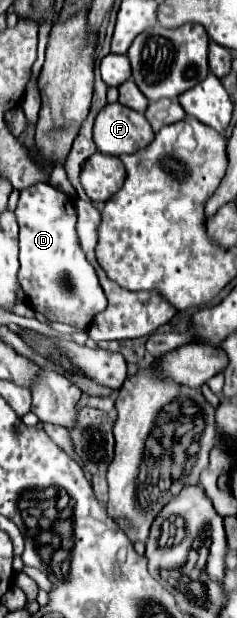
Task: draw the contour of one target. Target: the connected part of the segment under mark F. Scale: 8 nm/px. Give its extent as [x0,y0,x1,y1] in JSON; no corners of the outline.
[94,104,154,154]

